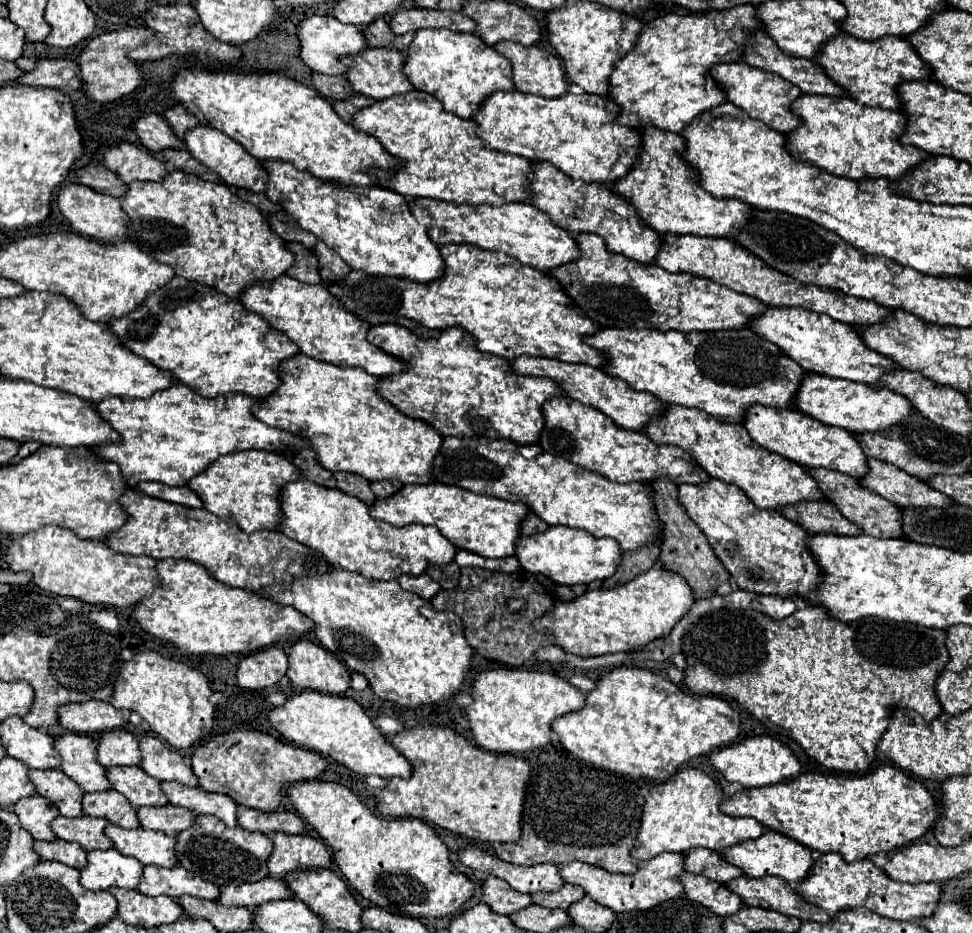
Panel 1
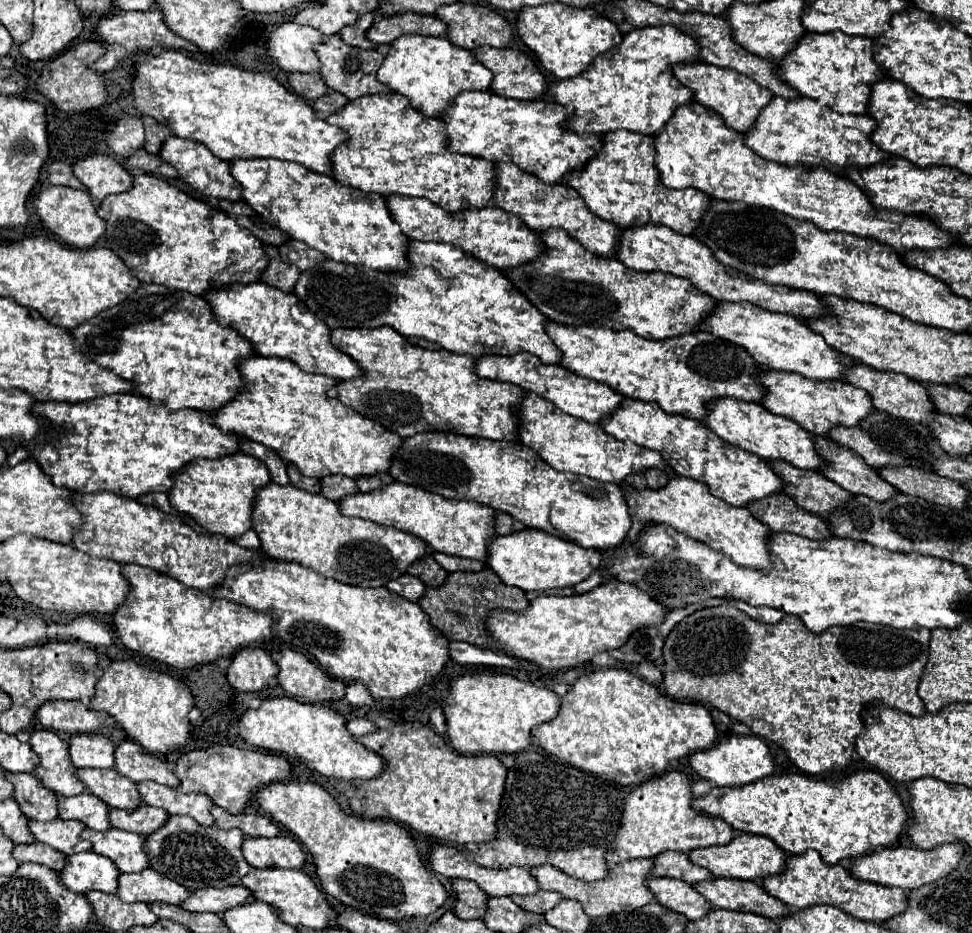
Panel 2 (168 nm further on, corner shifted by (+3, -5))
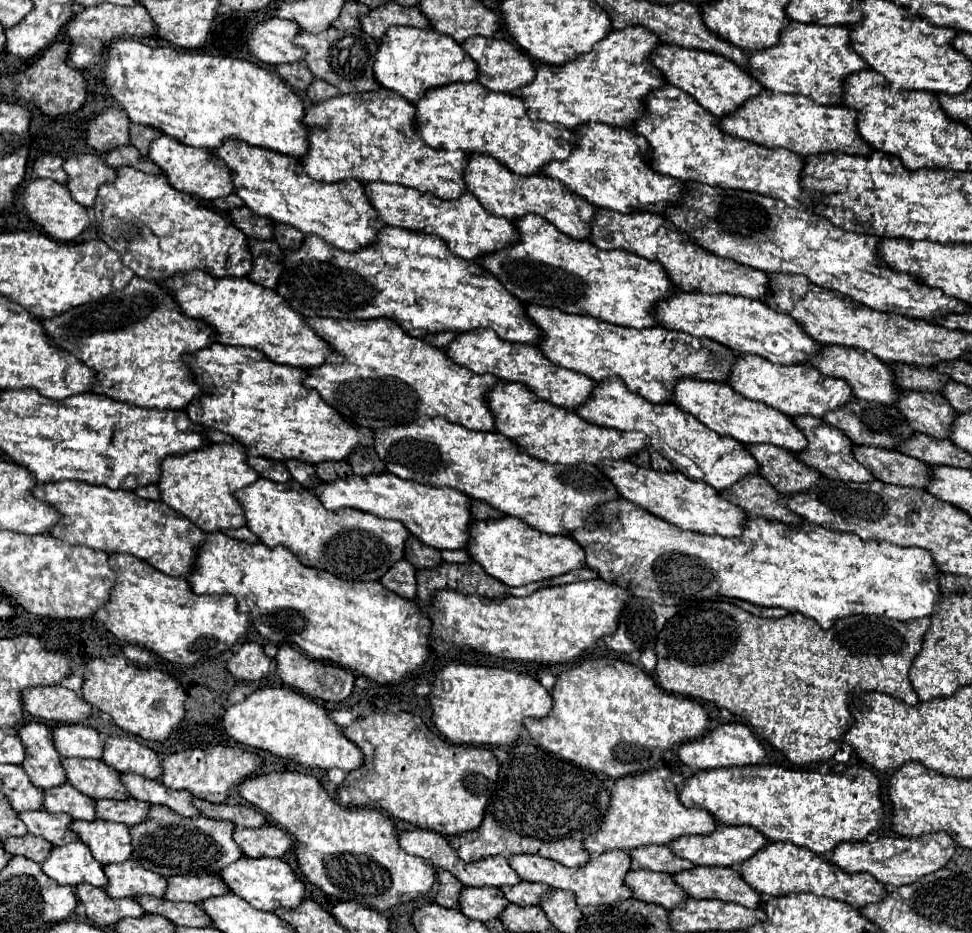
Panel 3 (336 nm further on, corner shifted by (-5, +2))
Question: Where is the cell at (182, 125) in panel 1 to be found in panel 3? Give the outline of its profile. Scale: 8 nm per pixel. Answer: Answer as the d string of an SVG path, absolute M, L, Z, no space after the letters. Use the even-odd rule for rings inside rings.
M132 124L130 128L130 144L134 144L142 156L148 154L148 148L150 148L150 142L154 138L158 138L162 132L152 128L152 126L144 126L144 124Z

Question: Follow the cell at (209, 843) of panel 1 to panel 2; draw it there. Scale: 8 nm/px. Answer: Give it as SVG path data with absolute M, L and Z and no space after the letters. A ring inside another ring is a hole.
M170 815L164 827L146 837L144 851L148 851L150 869L196 891L202 887L228 887L240 883L240 879L252 869L242 857L242 841L244 833L238 829L224 831L216 827L202 827L188 817Z

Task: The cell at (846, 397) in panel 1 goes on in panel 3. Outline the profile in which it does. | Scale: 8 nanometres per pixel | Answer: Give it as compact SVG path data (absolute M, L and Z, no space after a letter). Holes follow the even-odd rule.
M740 354L740 360L736 360L736 376L732 376L730 386L742 396L764 402L792 418L794 416L822 418L826 412L842 408L854 398L852 388L844 380L824 376L820 370L816 370L810 364L782 366L782 364L772 364L770 360L764 360L762 356L754 356L754 354Z

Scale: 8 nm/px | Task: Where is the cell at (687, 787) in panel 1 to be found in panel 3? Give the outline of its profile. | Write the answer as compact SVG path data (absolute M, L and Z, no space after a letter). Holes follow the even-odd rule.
M654 768L642 774L618 778L612 788L612 808L608 808L600 832L588 836L584 848L588 848L592 856L598 856L616 848L632 850L646 844L670 844L688 834L710 834L718 826L716 818L706 810L686 808L680 802L672 774L670 768Z

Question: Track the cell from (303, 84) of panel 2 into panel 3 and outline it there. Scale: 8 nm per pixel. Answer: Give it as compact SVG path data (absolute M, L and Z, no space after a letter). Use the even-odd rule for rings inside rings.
M296 62L296 64L282 64L276 68L280 78L284 78L284 82L288 86L292 86L294 90L306 90L312 80L314 80L314 74L308 70L308 66L304 62Z

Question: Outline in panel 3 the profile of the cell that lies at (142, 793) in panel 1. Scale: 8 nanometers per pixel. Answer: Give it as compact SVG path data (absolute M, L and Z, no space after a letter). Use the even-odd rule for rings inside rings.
M66 758L64 768L68 774L68 782L92 798L114 798L114 800L130 798L128 790L120 780L122 774L104 764L104 760Z

